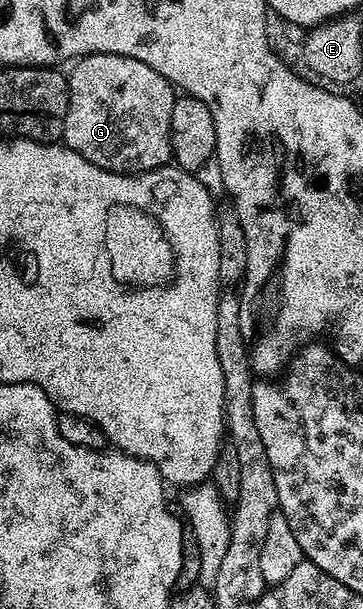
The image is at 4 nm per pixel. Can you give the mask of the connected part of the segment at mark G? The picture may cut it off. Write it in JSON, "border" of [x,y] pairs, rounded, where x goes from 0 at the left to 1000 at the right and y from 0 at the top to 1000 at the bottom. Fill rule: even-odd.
{"border":[[[309,85],[209,97],[201,110],[185,125],[190,181],[168,225],[182,241],[303,282],[380,286],[474,268],[466,194],[488,156],[479,138],[421,108]]]}

